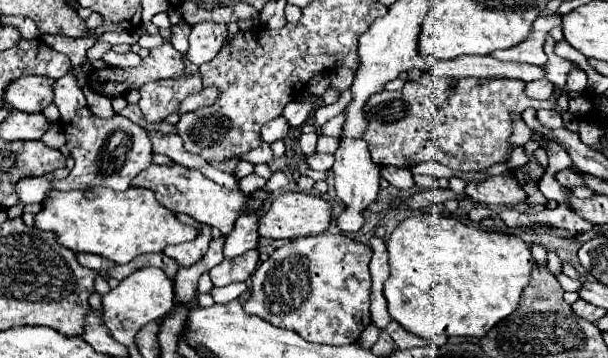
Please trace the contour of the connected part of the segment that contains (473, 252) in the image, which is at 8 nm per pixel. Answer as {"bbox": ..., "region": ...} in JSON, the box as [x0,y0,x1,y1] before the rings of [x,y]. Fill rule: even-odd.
{"bbox":[384,214,534,342],"region":[[[422,214],[422,216],[408,216],[406,220],[402,220],[396,230],[388,236],[386,240],[386,250],[390,256],[390,268],[392,274],[384,284],[384,296],[388,300],[388,312],[390,316],[400,322],[408,332],[426,338],[428,342],[434,342],[438,336],[470,336],[470,338],[482,338],[486,336],[486,332],[502,318],[506,318],[510,312],[514,312],[518,308],[518,300],[522,294],[522,288],[530,282],[530,270],[534,264],[534,258],[530,254],[530,248],[526,246],[526,242],[516,236],[516,234],[508,234],[508,232],[488,232],[488,230],[480,230],[476,226],[466,226],[456,218],[444,218],[440,214]]]}

